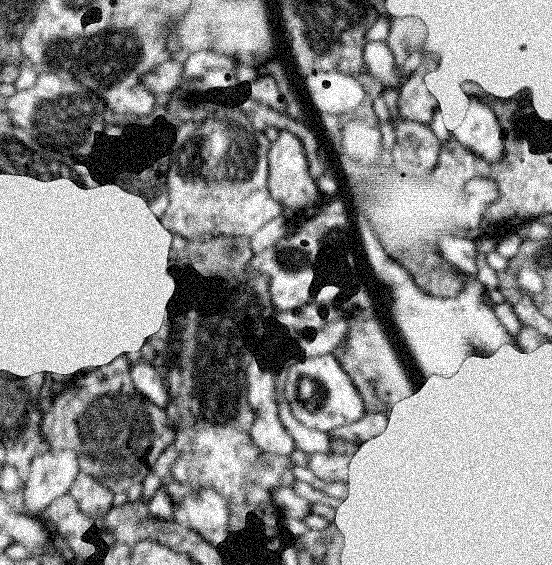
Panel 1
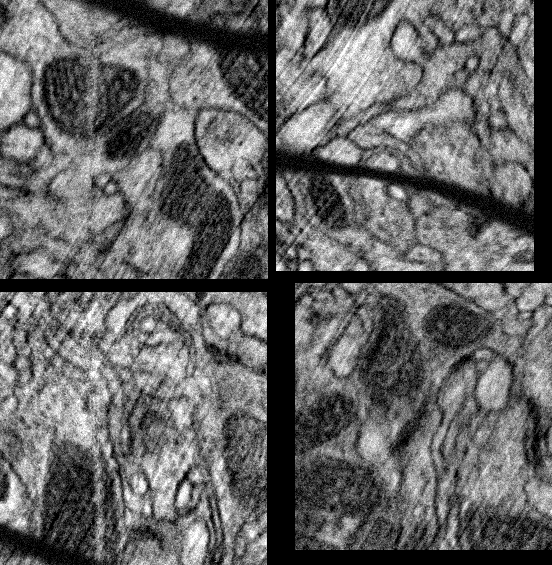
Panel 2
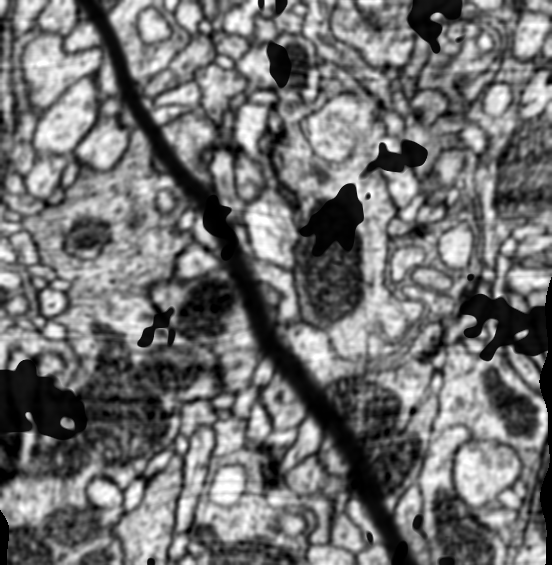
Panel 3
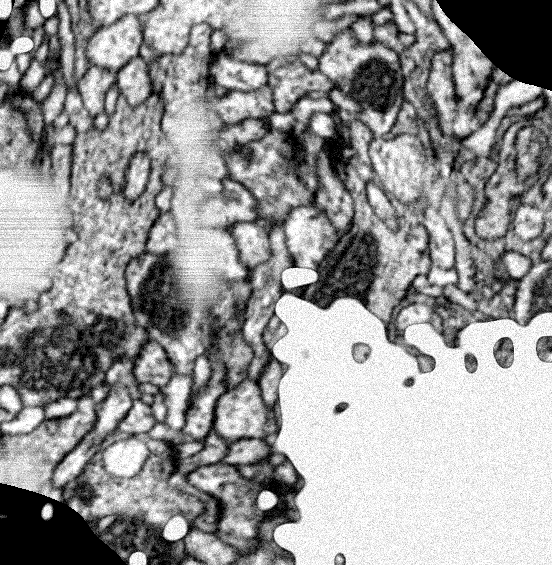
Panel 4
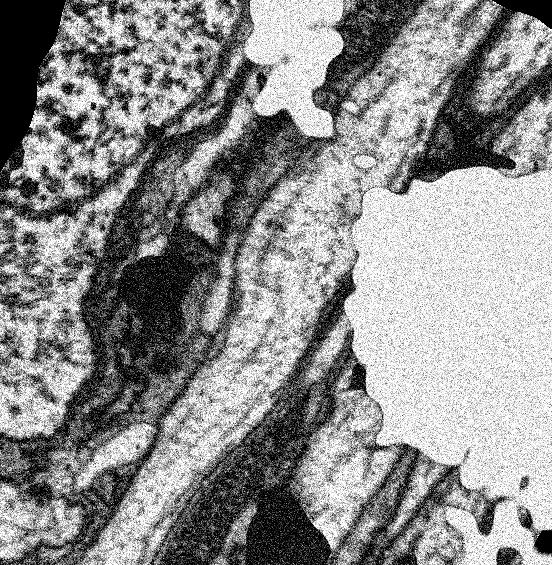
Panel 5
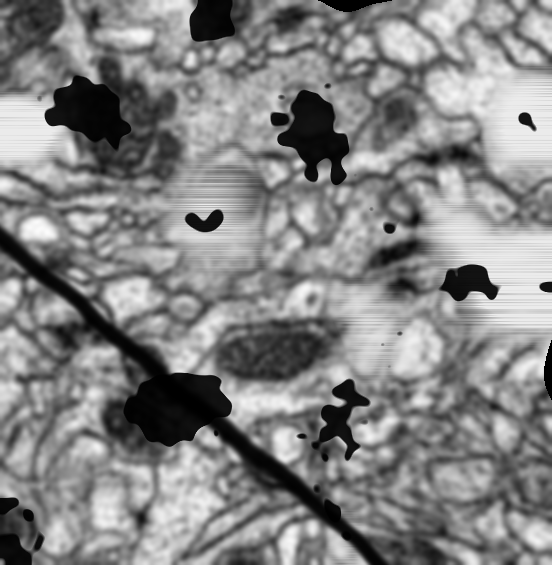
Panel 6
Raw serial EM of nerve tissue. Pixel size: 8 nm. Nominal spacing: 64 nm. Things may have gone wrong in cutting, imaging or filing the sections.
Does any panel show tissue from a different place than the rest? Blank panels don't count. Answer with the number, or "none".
5

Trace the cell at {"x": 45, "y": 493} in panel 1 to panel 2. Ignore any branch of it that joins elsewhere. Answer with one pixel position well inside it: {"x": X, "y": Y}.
{"x": 182, "y": 412}

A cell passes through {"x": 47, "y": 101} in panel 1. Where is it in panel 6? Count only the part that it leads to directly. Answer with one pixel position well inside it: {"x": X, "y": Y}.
{"x": 107, "y": 500}

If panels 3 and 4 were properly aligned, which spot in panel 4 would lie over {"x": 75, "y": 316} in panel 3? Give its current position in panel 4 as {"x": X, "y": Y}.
{"x": 65, "y": 272}

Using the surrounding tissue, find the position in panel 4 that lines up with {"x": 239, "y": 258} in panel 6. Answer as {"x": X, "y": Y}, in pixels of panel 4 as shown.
{"x": 232, "y": 305}

